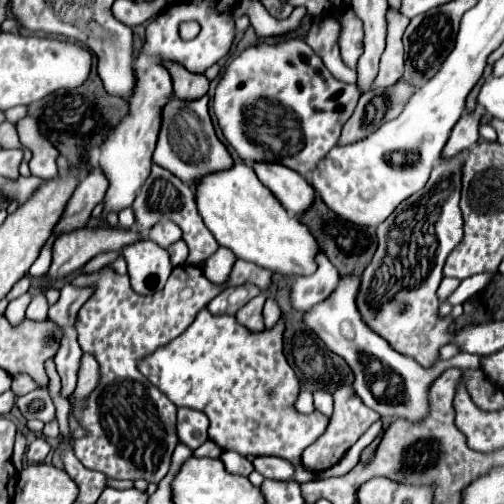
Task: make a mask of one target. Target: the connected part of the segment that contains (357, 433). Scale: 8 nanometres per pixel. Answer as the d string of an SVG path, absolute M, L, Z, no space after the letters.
M342 385L342 389L338 389L338 391L334 393L334 415L332 415L332 419L328 421L326 431L324 431L312 445L308 445L308 447L304 449L304 453L302 453L302 463L304 463L304 467L310 469L310 471L314 471L314 473L320 473L320 471L326 471L326 469L334 467L334 465L344 457L344 453L346 453L346 451L368 431L368 427L370 427L374 421L378 421L378 419L380 419L380 415L374 413L374 409L370 409L370 407L366 407L366 405L362 403L362 399L354 393L352 385Z

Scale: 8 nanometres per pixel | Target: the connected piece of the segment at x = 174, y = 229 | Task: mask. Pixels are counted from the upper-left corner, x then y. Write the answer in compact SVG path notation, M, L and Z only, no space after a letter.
M164 221L164 223L154 225L148 231L148 239L152 239L154 243L158 243L162 247L170 247L178 239L182 239L182 231L178 229L178 225L174 225L174 221Z

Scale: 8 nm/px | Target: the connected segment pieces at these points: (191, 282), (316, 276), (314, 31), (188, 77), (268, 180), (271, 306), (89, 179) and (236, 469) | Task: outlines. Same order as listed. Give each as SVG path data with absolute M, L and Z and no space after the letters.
M238 259L228 285L218 287L204 277L200 267L180 265L174 267L162 291L146 297L132 291L128 275L118 275L112 269L100 269L94 275L78 275L72 283L96 285L94 295L80 307L74 327L82 351L92 353L100 365L100 381L86 401L76 403L74 395L68 395L74 417L78 417L78 425L86 431L82 439L74 441L74 455L84 467L100 471L106 477L130 481L146 479L158 483L168 473L172 451L178 443L178 407L168 401L158 387L150 385L146 377L142 377L136 367L138 359L182 335L192 325L196 313L226 287L254 283L266 291L270 285L270 271Z
M320 251L318 269L312 275L296 275L290 285L290 305L296 311L308 311L312 305L324 301L338 283L338 269Z
M326 11L312 25L312 29L310 29L308 37L306 37L306 43L324 61L324 65L328 67L328 71L336 79L340 79L344 83L356 83L356 73L352 69L348 69L340 59L338 37L340 37L340 21Z
M166 63L172 79L174 79L174 95L178 99L198 99L208 93L208 79L204 75L186 73L184 67Z
M254 161L252 169L288 213L300 215L312 205L314 189L300 173L294 173L294 169L262 161Z
M268 297L263 307L263 319L267 329L271 329L281 316L281 311L274 299Z
M98 165L92 167L92 171L76 187L54 233L70 233L74 229L84 227L84 223L90 219L92 209L104 199L106 189L108 189L106 175L102 173L102 169Z
M224 451L224 453L220 455L220 459L222 459L222 463L226 465L226 469L228 469L230 473L234 473L234 475L244 475L244 477L248 477L248 475L254 471L252 463L250 463L246 457L238 455L236 451Z

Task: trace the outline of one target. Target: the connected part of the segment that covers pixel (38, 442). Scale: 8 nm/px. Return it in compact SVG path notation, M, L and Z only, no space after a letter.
M38 437L38 439L34 439L34 441L28 445L26 457L28 457L28 461L32 461L32 463L42 463L48 453L50 453L48 441L42 439L42 437Z

